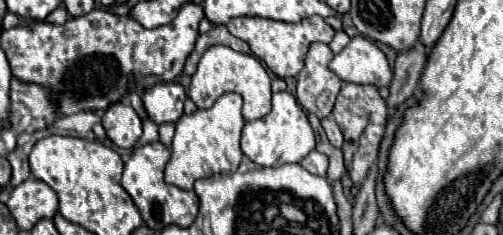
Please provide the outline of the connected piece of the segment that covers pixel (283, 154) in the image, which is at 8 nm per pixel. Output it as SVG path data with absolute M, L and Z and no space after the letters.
M280 91L272 95L272 111L258 119L248 121L242 131L242 153L262 167L278 167L286 163L300 163L314 149L314 131L310 127L308 115L298 105L296 97L288 91Z

